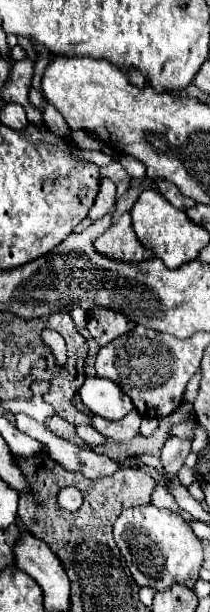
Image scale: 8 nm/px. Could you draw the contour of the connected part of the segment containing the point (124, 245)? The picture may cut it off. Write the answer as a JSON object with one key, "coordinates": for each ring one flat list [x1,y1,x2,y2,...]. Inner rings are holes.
{"coordinates":[[130,213,120,215,106,233,102,233,94,241,96,251,112,257,112,259,122,259,122,261,144,261,152,259,154,253,150,249,142,247,134,229,132,229,132,217]]}

